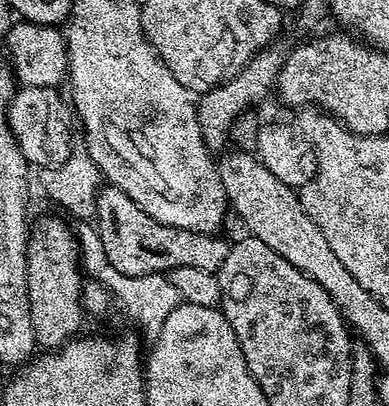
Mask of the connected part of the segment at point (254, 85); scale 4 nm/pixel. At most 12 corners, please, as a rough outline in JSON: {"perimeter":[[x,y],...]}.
{"perimeter":[[258,53],[196,117],[209,150],[223,149],[243,112],[275,89],[285,53]]}

